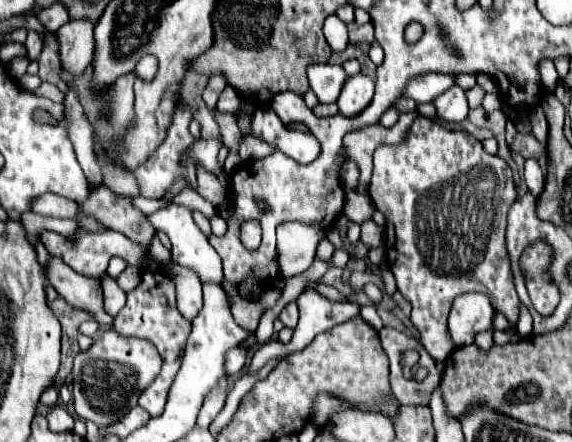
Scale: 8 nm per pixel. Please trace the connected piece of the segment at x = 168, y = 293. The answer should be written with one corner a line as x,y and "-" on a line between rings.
142,273
142,283
138,289
128,293
126,307
114,317
114,329
122,335
132,335
132,337
144,337
150,339
160,357
162,357
162,371
154,379
154,383
140,395
140,405
150,413
150,415
162,415
164,405
166,405
166,395
168,389
174,381
174,375
180,369
182,361
182,351
186,345
186,339
190,335
190,321
186,321
180,311
176,309
176,293
174,293
174,283
164,275
154,275
154,273

